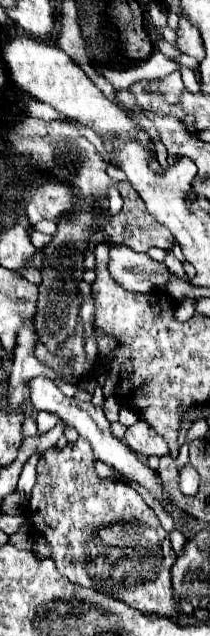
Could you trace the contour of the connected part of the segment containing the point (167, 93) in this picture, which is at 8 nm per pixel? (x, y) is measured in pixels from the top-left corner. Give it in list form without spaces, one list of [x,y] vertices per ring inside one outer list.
[[[174,71],[174,73],[172,73],[172,75],[168,75],[166,79],[152,81],[150,89],[154,89],[154,91],[160,91],[160,93],[166,97],[166,101],[170,101],[170,103],[176,103],[176,101],[180,99],[180,95],[182,95],[184,83],[182,83],[182,77],[180,77],[180,73],[178,73],[178,71]]]

